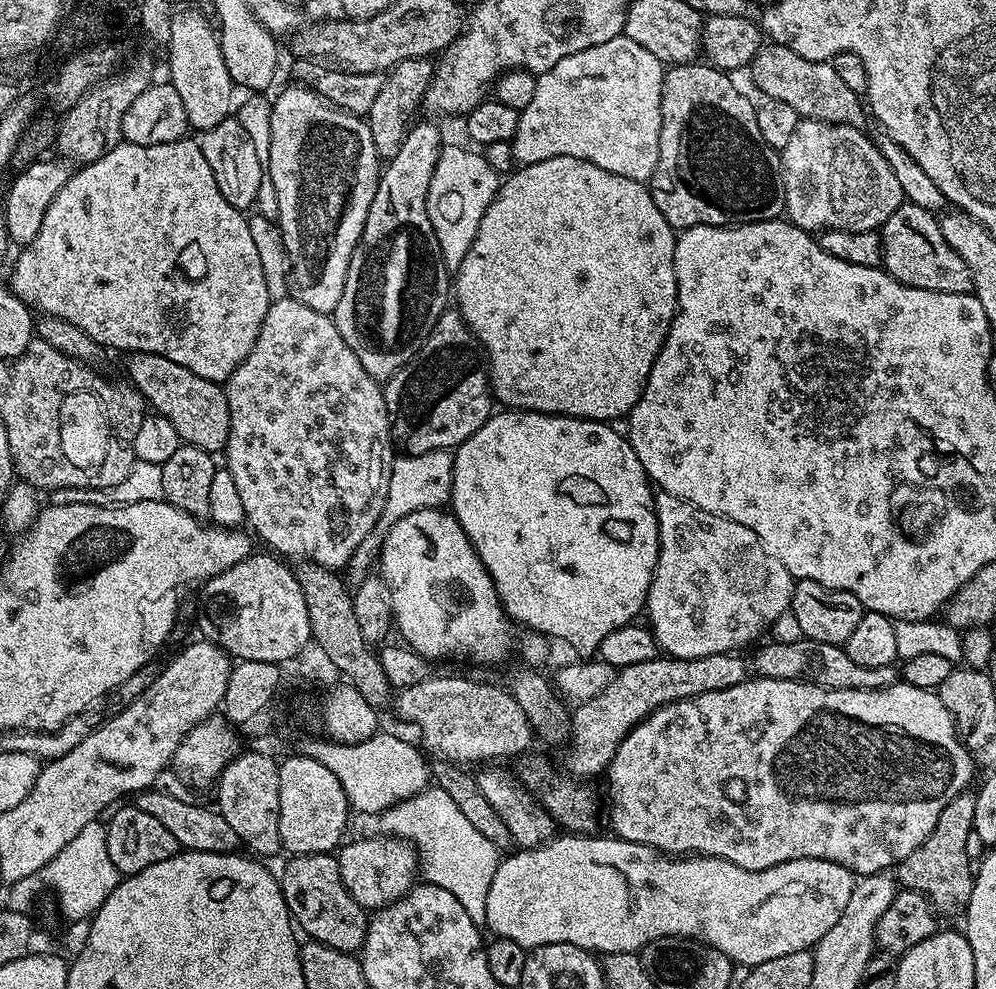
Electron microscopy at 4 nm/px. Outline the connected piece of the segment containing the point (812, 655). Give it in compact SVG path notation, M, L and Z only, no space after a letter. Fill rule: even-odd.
M807 638L798 642L767 643L761 643L755 649L757 652L750 656L751 671L757 677L765 680L796 680L799 684L813 684L830 690L888 688L898 680L898 672L895 667L858 666L850 659L850 654L846 654L844 647L839 644L814 642Z

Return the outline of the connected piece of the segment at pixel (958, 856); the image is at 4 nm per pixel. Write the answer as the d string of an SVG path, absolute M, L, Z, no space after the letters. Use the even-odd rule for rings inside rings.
M966 790L958 798L954 798L938 814L938 822L934 830L930 830L930 838L914 850L894 869L895 879L901 889L922 894L931 902L933 908L941 917L959 917L970 902L972 881L974 879L974 864L966 854L966 838L970 838L974 822L974 795Z

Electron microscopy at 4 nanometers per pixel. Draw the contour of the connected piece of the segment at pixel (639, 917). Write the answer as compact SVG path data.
M557 834L545 844L537 848L520 848L513 851L513 856L505 855L500 865L496 867L494 882L490 882L490 894L486 894L486 918L484 924L496 938L510 938L510 942L518 942L525 950L541 948L547 944L569 944L578 946L593 954L609 952L639 953L646 945L667 936L685 936L687 940L700 940L711 948L722 950L732 959L733 965L751 966L770 962L770 958L782 958L782 954L798 954L815 948L816 943L823 938L838 922L842 910L846 910L846 902L850 902L850 894L854 890L857 877L838 862L819 860L818 858L798 858L790 862L782 862L778 866L770 866L766 870L742 870L742 866L734 866L734 862L726 862L717 856L698 856L689 854L677 858L671 854L657 852L655 848L621 840L615 835L600 836L601 834Z

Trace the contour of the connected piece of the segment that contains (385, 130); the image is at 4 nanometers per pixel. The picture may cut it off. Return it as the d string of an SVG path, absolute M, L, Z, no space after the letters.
M431 59L403 60L398 62L384 76L382 90L378 90L378 98L374 98L374 106L370 106L366 117L370 138L374 138L374 150L381 161L387 162L398 154L402 142L406 138L414 118L412 115L423 105L426 90L432 84L434 64Z

